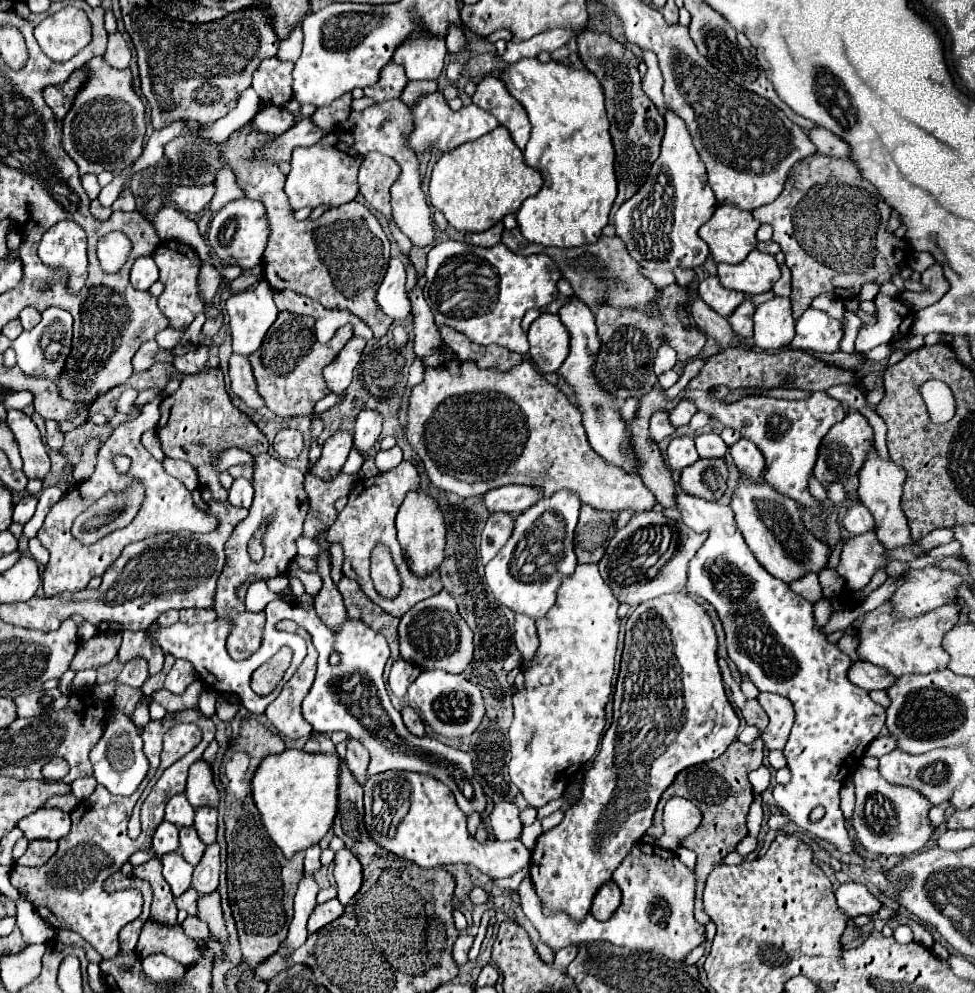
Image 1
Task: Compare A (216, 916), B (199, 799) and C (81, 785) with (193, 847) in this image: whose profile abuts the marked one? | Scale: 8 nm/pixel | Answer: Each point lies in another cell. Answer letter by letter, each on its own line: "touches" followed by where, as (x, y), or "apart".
A: apart
B: apart
C: apart

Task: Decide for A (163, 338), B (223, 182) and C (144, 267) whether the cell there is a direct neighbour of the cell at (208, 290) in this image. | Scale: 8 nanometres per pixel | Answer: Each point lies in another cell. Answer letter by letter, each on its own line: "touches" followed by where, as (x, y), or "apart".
A: apart
B: apart
C: apart

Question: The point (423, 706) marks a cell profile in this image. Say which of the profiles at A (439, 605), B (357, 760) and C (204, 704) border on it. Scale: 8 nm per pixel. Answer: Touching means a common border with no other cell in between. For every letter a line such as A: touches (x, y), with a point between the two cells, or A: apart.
A: touches (429, 669)
B: apart
C: apart

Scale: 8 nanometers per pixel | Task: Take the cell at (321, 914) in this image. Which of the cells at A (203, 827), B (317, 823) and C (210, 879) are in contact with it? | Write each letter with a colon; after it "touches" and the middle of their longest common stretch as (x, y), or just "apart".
A: apart
B: apart
C: apart

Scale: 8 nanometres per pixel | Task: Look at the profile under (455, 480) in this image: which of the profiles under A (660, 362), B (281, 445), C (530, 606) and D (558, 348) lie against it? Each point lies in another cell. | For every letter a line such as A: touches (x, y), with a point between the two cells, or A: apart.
A: apart
B: apart
C: touches (569, 489)
D: touches (534, 367)

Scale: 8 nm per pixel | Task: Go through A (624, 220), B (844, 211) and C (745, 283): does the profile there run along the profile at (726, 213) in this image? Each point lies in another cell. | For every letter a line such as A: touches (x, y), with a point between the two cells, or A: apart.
A: touches (700, 236)
B: touches (755, 218)
C: touches (738, 262)

